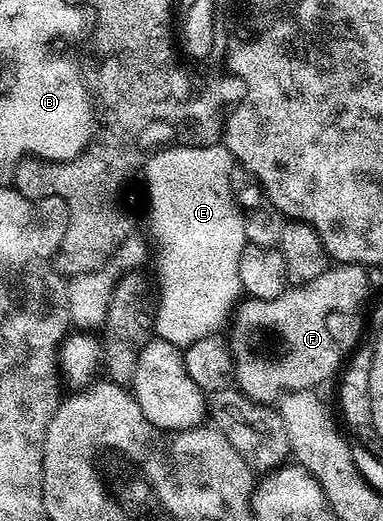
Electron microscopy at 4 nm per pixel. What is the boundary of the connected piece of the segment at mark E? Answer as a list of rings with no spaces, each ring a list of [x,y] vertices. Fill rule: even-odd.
[[[217,142],[200,147],[164,147],[145,159],[142,166],[144,180],[148,183],[148,212],[152,215],[152,228],[164,247],[164,260],[168,263],[164,272],[164,297],[160,300],[160,309],[155,309],[154,324],[160,327],[159,339],[187,346],[198,338],[219,333],[242,292],[238,258],[242,258],[248,239],[244,229],[245,213],[242,208],[240,212],[236,196],[232,193],[234,161],[230,150]]]

